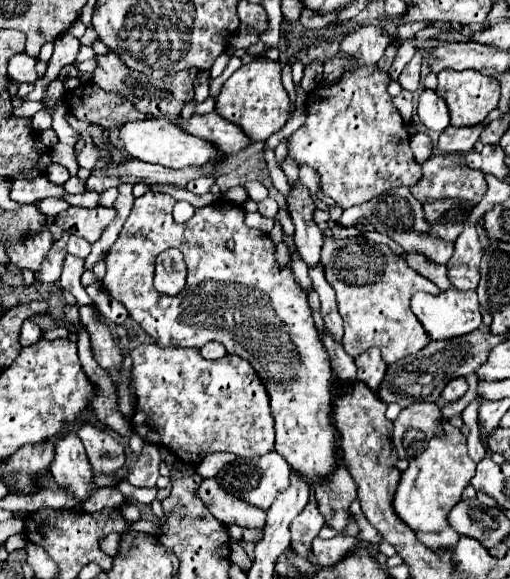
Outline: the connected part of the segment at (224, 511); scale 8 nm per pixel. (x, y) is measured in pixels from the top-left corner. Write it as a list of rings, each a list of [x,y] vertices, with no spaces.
[[[204,479],[198,489],[200,499],[204,499],[210,513],[224,525],[240,525],[244,529],[262,531],[266,527],[266,511],[244,503],[220,489],[216,479]]]

